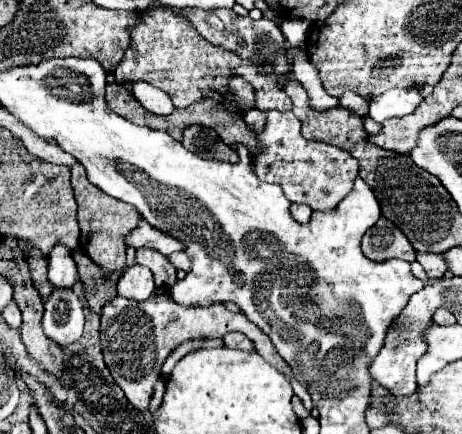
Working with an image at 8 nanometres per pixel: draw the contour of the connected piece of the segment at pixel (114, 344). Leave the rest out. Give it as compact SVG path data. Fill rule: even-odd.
M155 289L153 295L143 303L117 295L115 299L109 301L109 305L105 305L103 317L101 317L101 345L103 345L105 363L107 363L113 379L117 381L117 385L125 391L125 397L129 399L129 403L133 407L137 407L141 413L145 413L149 407L149 399L153 395L153 385L161 375L161 365L163 365L165 357L179 343L189 341L189 339L223 337L225 333L231 333L231 331L241 331L253 341L255 351L265 361L275 365L291 381L295 395L303 401L305 409L311 413L313 403L311 403L311 395L305 389L305 385L301 385L293 379L291 367L275 351L271 339L255 323L251 323L243 313L231 313L225 309L225 305L181 307L175 301L171 301L171 297L167 295L165 289Z

